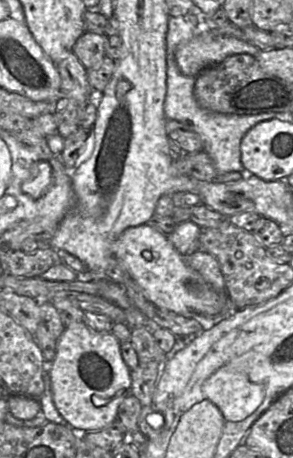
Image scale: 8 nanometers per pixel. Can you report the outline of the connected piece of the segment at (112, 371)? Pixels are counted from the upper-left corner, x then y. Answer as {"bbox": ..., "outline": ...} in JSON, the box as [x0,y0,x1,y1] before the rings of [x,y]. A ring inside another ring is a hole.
{"bbox":[49,321,131,433],"outline":[[[83,321],[65,327],[58,339],[56,355],[49,364],[53,402],[60,415],[77,433],[98,431],[118,419],[118,409],[130,394],[131,370],[124,362],[120,342],[112,332],[92,331]]]}

